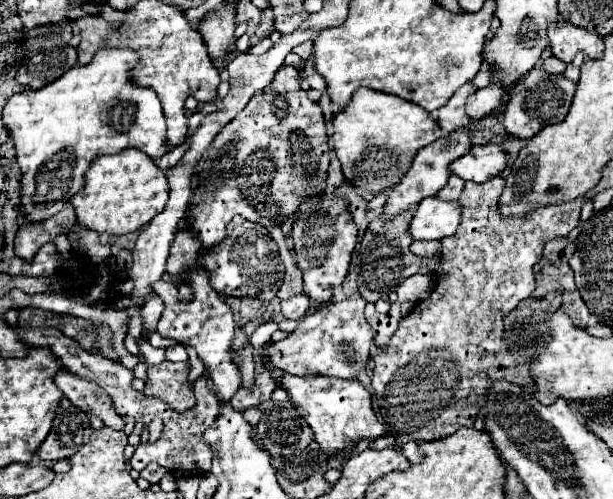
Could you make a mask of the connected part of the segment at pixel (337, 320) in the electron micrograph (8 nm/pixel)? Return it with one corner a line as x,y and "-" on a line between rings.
349,297
339,303
321,305
315,313
307,315
297,329
287,335
283,341
269,341
261,349
261,359
265,371
255,377
255,383
251,389
245,389
239,385
239,391
231,399
233,409
245,411
249,407
257,407
271,399
271,393
277,389
277,383
271,377
271,369
283,369
291,375
329,375
339,379
357,379
357,373
365,369
367,361
377,355
377,347
373,341
371,325
365,319
365,305
367,301
363,297

